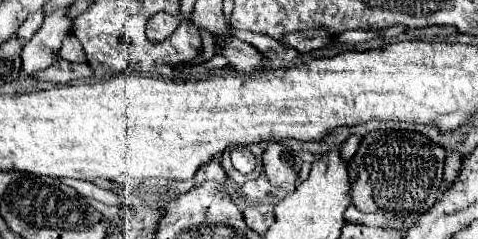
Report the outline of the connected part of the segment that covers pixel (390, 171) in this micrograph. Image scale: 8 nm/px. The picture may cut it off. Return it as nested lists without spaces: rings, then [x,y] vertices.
[[[372,131],[368,133],[356,151],[356,155],[348,163],[350,175],[350,199],[352,205],[362,213],[380,213],[386,217],[406,217],[406,215],[420,215],[428,211],[438,199],[438,189],[442,185],[444,175],[444,159],[446,153],[442,147],[434,145],[420,133],[406,133],[406,131]]]

